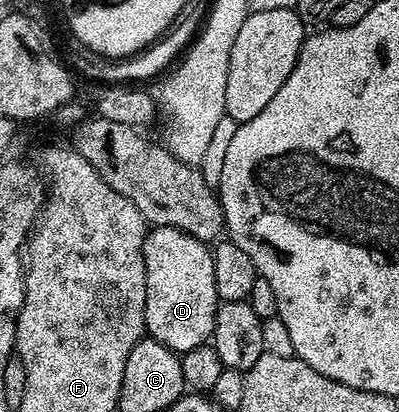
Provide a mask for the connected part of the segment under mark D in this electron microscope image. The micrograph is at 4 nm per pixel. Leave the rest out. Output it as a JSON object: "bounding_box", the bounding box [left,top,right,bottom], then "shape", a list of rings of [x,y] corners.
{"bounding_box":[144,227,219,353],"shape":[[[155,227],[144,241],[144,269],[146,270],[146,335],[160,341],[170,351],[179,353],[203,346],[214,334],[214,322],[219,298],[213,273],[213,250],[196,237],[171,227]]]}

